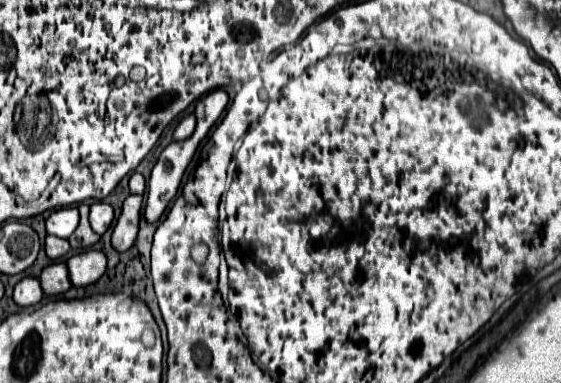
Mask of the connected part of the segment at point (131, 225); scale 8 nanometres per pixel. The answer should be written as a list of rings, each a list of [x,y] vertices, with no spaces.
[[[131,194],[125,198],[123,212],[113,228],[113,234],[111,234],[111,244],[117,252],[125,252],[133,246],[133,242],[137,238],[137,230],[139,230],[141,204],[143,204],[143,198],[137,194]]]

